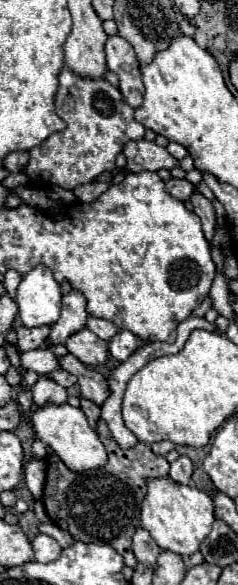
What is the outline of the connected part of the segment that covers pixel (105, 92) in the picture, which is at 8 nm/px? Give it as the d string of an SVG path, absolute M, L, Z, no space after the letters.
M64 68L60 72L60 86L56 92L56 114L66 122L66 130L62 132L54 132L52 136L48 136L40 146L34 146L30 150L30 162L24 168L24 174L30 178L30 182L34 186L46 186L46 188L66 188L66 190L76 190L82 184L90 184L94 182L102 172L106 170L114 170L116 168L116 156L122 150L122 146L128 140L140 140L144 136L144 126L140 122L134 120L134 108L130 104L126 104L122 92L112 86L108 80L104 78L84 78L78 76L76 72Z

